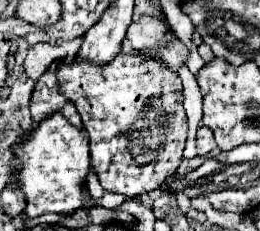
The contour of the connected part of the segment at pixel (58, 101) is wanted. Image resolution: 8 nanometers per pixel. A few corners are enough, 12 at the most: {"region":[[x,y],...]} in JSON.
{"region":[[54,61],[31,96],[31,117],[41,121],[57,112],[83,129],[75,105],[59,91]]}

